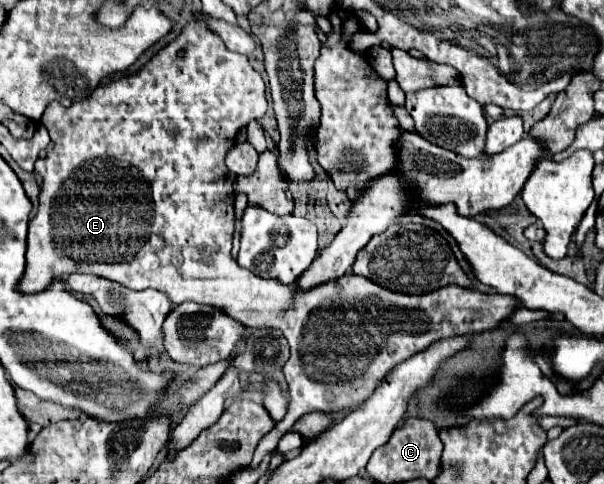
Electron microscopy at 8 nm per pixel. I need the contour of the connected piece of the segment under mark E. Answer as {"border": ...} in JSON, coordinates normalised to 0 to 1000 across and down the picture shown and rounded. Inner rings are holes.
{"border":[[[323,39],[320,48],[313,48],[303,68],[283,85],[273,101],[267,101],[230,151],[204,159],[197,167],[167,176],[154,188],[154,196],[134,213],[121,213],[118,221],[104,221],[98,213],[84,213],[78,221],[78,229],[71,233],[68,254],[78,262],[84,291],[88,291],[88,308],[78,316],[78,324],[61,329],[58,337],[58,357],[68,362],[71,382],[68,382],[68,399],[65,399],[65,436],[61,444],[48,457],[48,506],[45,506],[45,543],[41,543],[41,564],[31,581],[31,601],[35,605],[61,605],[78,597],[78,589],[84,589],[84,581],[94,576],[111,576],[111,568],[118,564],[147,564],[147,568],[161,568],[180,581],[194,581],[214,597],[224,601],[237,601],[237,597],[260,597],[280,610],[280,618],[290,630],[300,630],[306,622],[323,622],[333,630],[349,630],[369,647],[376,647],[379,655],[386,655],[389,663],[396,663],[406,676],[459,676],[465,680],[465,688],[472,692],[472,700],[478,705],[482,717],[482,738],[469,758],[475,795],[478,795],[478,812],[482,812],[482,837],[475,849],[472,870],[475,874],[488,874],[498,857],[515,853],[515,849],[538,849],[538,853],[555,853],[555,849],[584,849],[591,845],[614,812],[618,804],[634,787],[634,779],[644,771],[647,754],[657,754],[671,742],[677,742],[680,733],[694,729],[697,721],[707,721],[717,705],[737,700],[737,696],[757,696],[757,692],[773,692],[780,696],[783,688],[800,688],[806,680],[820,680],[826,676],[826,667],[833,667],[853,638],[856,638],[856,622],[846,618],[843,610],[803,610],[793,605],[786,597],[767,597],[757,589],[740,589],[730,593],[724,601],[704,605],[704,610],[667,610],[667,605],[651,605],[644,597],[634,597],[627,589],[621,589],[618,581],[604,576],[604,572],[591,572],[591,568],[568,568],[565,576],[535,585],[528,593],[518,593],[515,601],[492,601],[492,589],[465,589],[462,581],[452,576],[432,576],[425,568],[419,568],[416,560],[396,552],[396,543],[382,531],[382,494],[386,494],[386,370],[389,362],[379,357],[376,341],[369,337],[376,308],[382,308],[389,300],[392,275],[419,246],[432,246],[442,229],[442,205],[439,205],[439,171],[432,163],[432,155],[412,134],[412,122],[406,114],[386,110],[373,97],[373,89],[343,60],[343,52],[336,52],[339,43]],[[147,357],[161,357],[161,374],[151,374],[161,382],[157,399],[147,399]]]}

